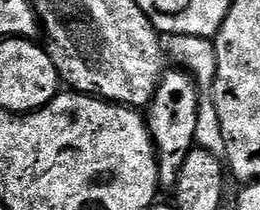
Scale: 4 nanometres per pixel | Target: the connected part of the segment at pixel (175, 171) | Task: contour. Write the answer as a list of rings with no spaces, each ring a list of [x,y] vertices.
[[[183,69],[167,70],[162,76],[158,91],[148,108],[148,126],[154,138],[154,149],[158,152],[158,181],[163,188],[173,188],[180,177],[185,161],[196,147],[196,119],[198,107],[198,86],[194,77]]]

